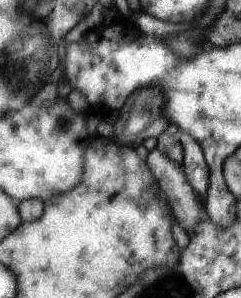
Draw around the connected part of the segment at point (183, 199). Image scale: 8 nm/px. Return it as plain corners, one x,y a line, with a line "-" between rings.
156,148
143,153
175,219
185,231
192,230
206,219
205,205
188,181
183,164

